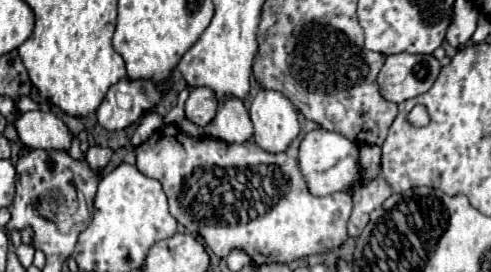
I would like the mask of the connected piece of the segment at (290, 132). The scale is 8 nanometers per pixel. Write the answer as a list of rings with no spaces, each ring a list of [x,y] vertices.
[[[259,90],[251,102],[249,114],[255,128],[255,144],[271,154],[287,150],[299,136],[299,114],[281,92]]]

